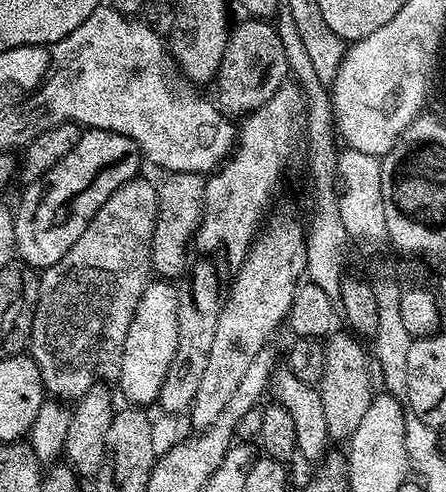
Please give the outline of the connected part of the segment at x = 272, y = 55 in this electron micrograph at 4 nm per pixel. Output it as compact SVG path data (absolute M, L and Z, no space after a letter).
M252 17L242 20L238 27L236 24L230 30L229 40L223 49L223 61L215 80L215 102L221 108L222 115L230 117L244 117L250 111L259 109L259 105L271 101L277 90L286 86L291 75L283 44L274 24Z

